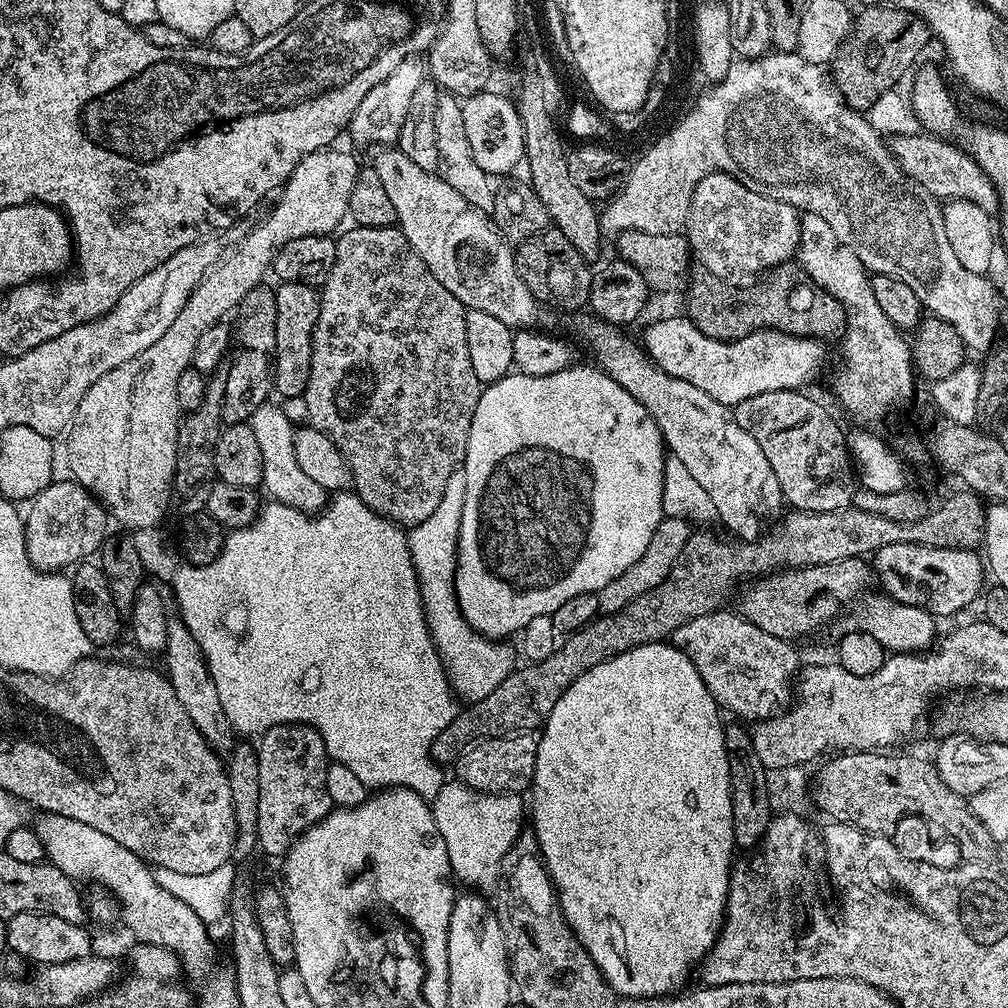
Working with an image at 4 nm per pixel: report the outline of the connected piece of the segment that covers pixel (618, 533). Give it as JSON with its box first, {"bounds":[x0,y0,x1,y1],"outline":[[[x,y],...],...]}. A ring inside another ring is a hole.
{"bounds":[456,366,666,641],"outline":[[[573,366],[558,370],[558,374],[545,376],[522,376],[507,374],[493,384],[487,385],[478,398],[474,418],[470,422],[470,438],[462,467],[466,474],[466,498],[462,506],[460,533],[456,543],[456,601],[464,620],[475,632],[490,640],[503,641],[504,636],[514,637],[527,626],[527,623],[542,615],[551,616],[558,606],[563,606],[569,598],[578,598],[578,594],[599,593],[607,584],[614,582],[638,558],[642,558],[650,538],[660,521],[665,519],[662,506],[662,478],[666,445],[657,428],[654,418],[627,392],[612,376],[608,376],[599,367],[579,368]],[[480,552],[488,563],[488,568],[500,580],[480,580]]]}

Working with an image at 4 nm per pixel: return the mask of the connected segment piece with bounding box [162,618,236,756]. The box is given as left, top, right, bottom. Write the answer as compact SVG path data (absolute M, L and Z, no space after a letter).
M172 618L168 621L166 646L162 653L163 667L169 682L174 686L174 694L178 702L182 702L182 710L190 714L190 722L198 726L199 733L215 751L222 756L229 755L236 745L236 738L230 722L222 710L222 702L218 702L218 688L210 678L208 660L202 654L198 642L189 634L187 628L179 619Z

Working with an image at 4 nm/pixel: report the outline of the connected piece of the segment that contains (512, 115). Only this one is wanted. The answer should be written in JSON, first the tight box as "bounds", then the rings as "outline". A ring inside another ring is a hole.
{"bounds":[462,90,524,178],"outline":[[[493,90],[478,92],[463,101],[462,119],[466,122],[466,138],[470,138],[470,150],[474,154],[474,162],[489,177],[497,178],[508,172],[516,163],[524,160],[524,135],[522,120],[515,103]]]}

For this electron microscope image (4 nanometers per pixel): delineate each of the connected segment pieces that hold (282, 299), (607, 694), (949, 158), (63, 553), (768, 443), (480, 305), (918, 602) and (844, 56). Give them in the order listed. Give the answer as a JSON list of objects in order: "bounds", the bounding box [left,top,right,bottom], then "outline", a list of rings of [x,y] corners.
[{"bounds":[272,280,320,398],"outline":[[[285,280],[275,285],[276,293],[276,317],[274,318],[274,350],[276,355],[272,357],[272,387],[277,393],[281,392],[281,397],[287,398],[292,396],[303,397],[306,390],[306,382],[310,382],[310,362],[312,361],[312,331],[318,322],[318,310],[320,309],[320,292],[311,284],[299,284],[296,280]]]},{"bounds":[530,642,737,997],"outline":[[[657,642],[654,644],[643,644],[634,650],[626,650],[614,658],[610,658],[590,670],[586,670],[586,674],[582,674],[582,678],[578,678],[573,682],[564,691],[562,698],[558,698],[554,710],[550,710],[548,720],[539,733],[538,762],[536,763],[530,789],[530,797],[532,796],[532,810],[530,806],[532,824],[530,824],[530,828],[536,834],[536,844],[540,848],[540,856],[544,860],[544,869],[547,870],[548,877],[552,880],[552,887],[556,889],[556,896],[560,899],[560,909],[570,926],[570,930],[574,930],[578,942],[582,942],[582,946],[588,951],[590,958],[594,958],[598,970],[604,975],[604,981],[612,987],[613,993],[617,997],[670,996],[679,993],[685,987],[683,984],[687,982],[688,975],[691,972],[693,975],[694,969],[708,955],[709,949],[714,946],[716,936],[720,933],[720,925],[724,923],[724,907],[728,901],[728,881],[734,867],[732,852],[735,853],[737,851],[737,846],[736,839],[734,838],[734,810],[730,802],[730,762],[728,761],[728,751],[724,745],[724,724],[722,719],[720,720],[720,716],[722,717],[721,709],[718,707],[715,698],[710,694],[710,690],[706,690],[706,682],[702,682],[698,670],[694,670],[694,662],[690,662],[690,658],[683,648],[677,648],[671,642]]]},{"bounds":[890,134,1000,214],"outline":[[[917,134],[915,136],[898,136],[891,141],[890,151],[902,170],[918,186],[922,186],[931,196],[941,201],[965,200],[974,202],[974,206],[982,206],[992,214],[1000,207],[1000,199],[992,180],[980,169],[975,159],[964,151],[959,143],[935,134]]]},{"bounds":[25,482,106,571],"outline":[[[64,482],[48,484],[46,490],[37,495],[29,505],[30,512],[25,517],[25,540],[27,542],[27,554],[31,562],[40,571],[61,571],[64,568],[73,567],[77,563],[83,563],[93,557],[106,539],[104,524],[100,521],[98,504],[94,500],[87,500],[84,489],[70,490]]]},{"bounds":[734,390,854,512],"outline":[[[774,390],[766,394],[754,394],[754,398],[746,398],[746,402],[735,405],[734,411],[738,426],[762,446],[762,454],[766,454],[766,462],[774,469],[774,478],[778,478],[778,486],[782,490],[785,501],[793,509],[801,512],[837,512],[839,508],[847,508],[852,503],[854,491],[854,463],[849,455],[845,440],[845,429],[819,404],[808,397],[804,390]]]},{"bounds":[370,146,546,330],"outline":[[[384,146],[379,149],[380,152],[373,160],[370,160],[370,167],[382,178],[382,187],[386,190],[386,195],[394,202],[396,211],[396,224],[400,233],[410,242],[410,246],[426,262],[426,266],[462,302],[465,309],[482,311],[483,314],[490,314],[491,317],[504,322],[508,328],[513,330],[532,330],[537,327],[536,324],[546,313],[545,305],[530,294],[526,282],[518,274],[516,265],[516,253],[513,245],[504,239],[491,215],[483,208],[476,208],[454,186],[450,186],[436,172],[427,172],[422,170],[406,154],[400,152],[399,147]]]},{"bounds":[870,542,986,618],"outline":[[[894,542],[890,546],[882,546],[870,560],[874,569],[874,576],[880,579],[883,591],[891,596],[897,604],[914,606],[929,612],[934,618],[952,616],[960,612],[972,599],[979,597],[985,591],[984,576],[986,578],[986,564],[979,551],[971,548],[935,548],[925,544],[907,544]]]},{"bounds":[830,6,930,113],"outline":[[[877,6],[864,8],[861,13],[861,16],[859,13],[855,17],[852,33],[840,47],[840,53],[832,59],[830,75],[844,101],[855,112],[867,113],[868,108],[874,106],[874,102],[878,102],[878,98],[882,98],[882,94],[893,91],[897,87],[896,83],[904,75],[907,77],[913,71],[912,63],[923,54],[924,47],[927,46],[928,40],[930,41],[930,33],[927,22],[921,16],[915,16],[914,13],[901,8]]]}]

